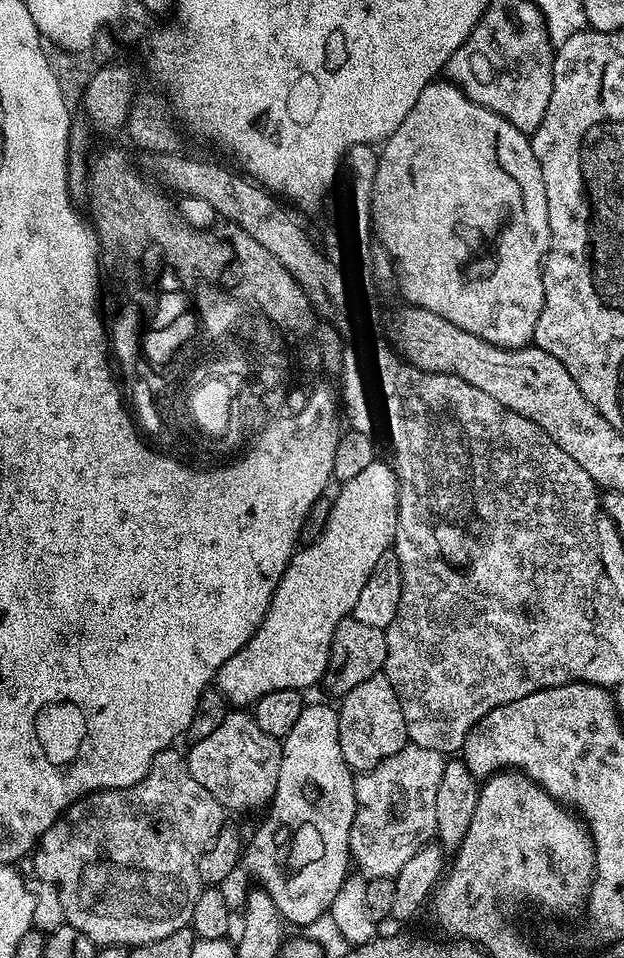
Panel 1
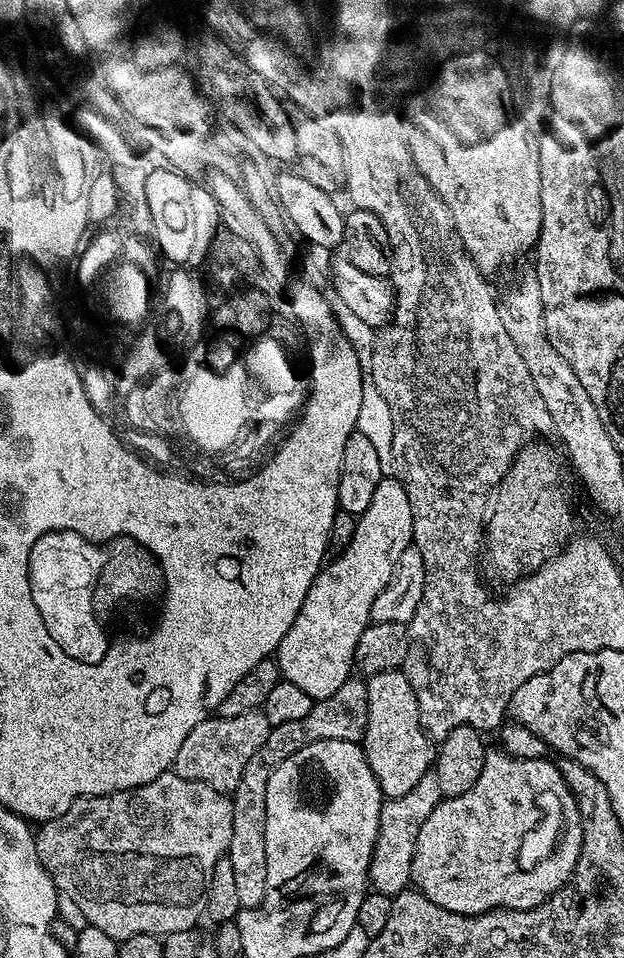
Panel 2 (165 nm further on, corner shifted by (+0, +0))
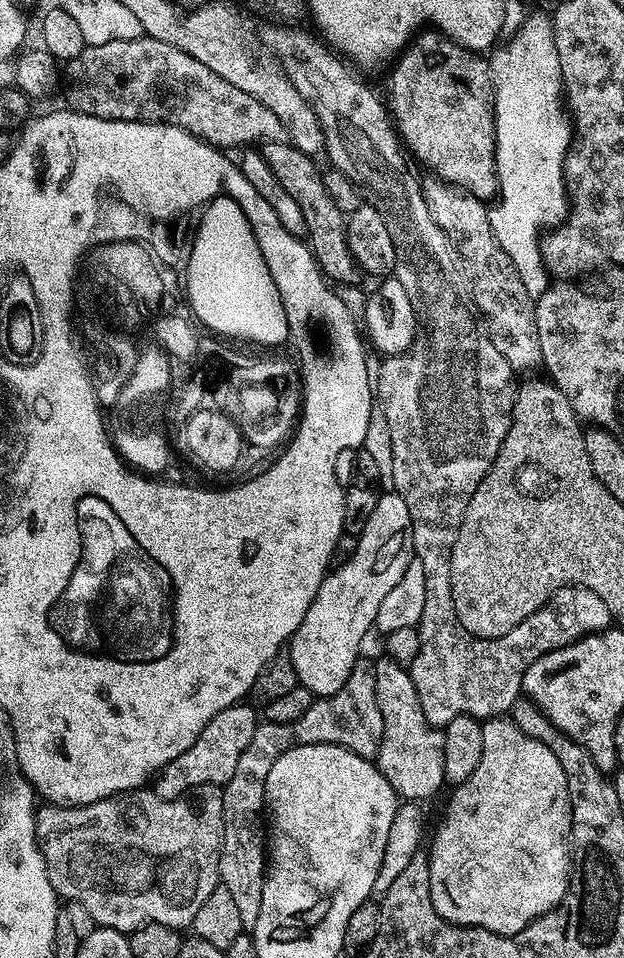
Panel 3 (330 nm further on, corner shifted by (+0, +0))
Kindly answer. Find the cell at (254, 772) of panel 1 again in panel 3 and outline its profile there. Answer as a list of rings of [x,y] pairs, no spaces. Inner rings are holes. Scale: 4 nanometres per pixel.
[[[248,702],[231,704],[226,710],[214,714],[214,718],[206,722],[206,730],[198,734],[194,746],[178,754],[178,758],[174,758],[174,762],[167,764],[155,777],[156,795],[173,800],[184,795],[190,788],[197,788],[203,784],[223,786],[226,782],[230,782],[230,778],[234,778],[234,770],[242,758],[242,753],[246,750],[246,746],[250,746],[250,738],[254,738],[257,723],[257,709],[255,712]]]

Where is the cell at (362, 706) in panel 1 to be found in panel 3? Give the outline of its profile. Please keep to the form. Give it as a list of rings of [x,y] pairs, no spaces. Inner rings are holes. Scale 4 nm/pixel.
[[[387,658],[375,661],[374,690],[378,694],[378,710],[382,710],[382,742],[374,763],[390,782],[397,797],[408,802],[424,802],[440,787],[445,787],[442,754],[444,733],[426,722],[422,714],[422,702],[418,702],[418,690],[414,690],[412,673],[407,667]]]

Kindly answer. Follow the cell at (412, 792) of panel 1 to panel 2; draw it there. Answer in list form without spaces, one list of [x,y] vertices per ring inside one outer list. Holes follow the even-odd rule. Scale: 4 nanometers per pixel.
[[[420,792],[416,797],[400,796],[397,800],[388,800],[381,806],[380,833],[375,833],[372,857],[368,863],[368,883],[371,891],[395,898],[409,885],[415,839],[426,818],[430,818],[432,813],[432,808],[427,804],[427,794]]]

